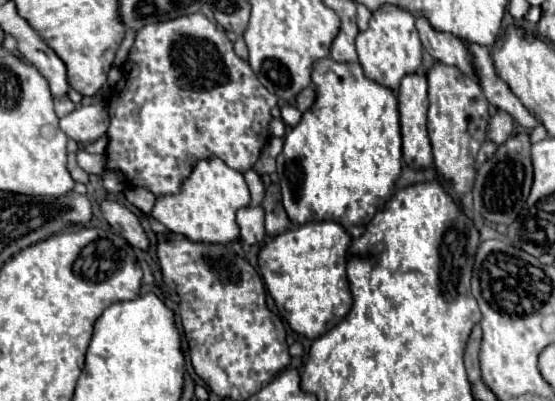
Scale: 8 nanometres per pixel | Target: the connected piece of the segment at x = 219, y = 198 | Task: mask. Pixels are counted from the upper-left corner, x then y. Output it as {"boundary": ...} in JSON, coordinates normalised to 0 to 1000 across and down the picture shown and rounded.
{"boundary":[[[359,397],[344,436],[330,446],[326,476],[315,486],[290,486],[276,516],[276,541],[290,551],[305,576],[326,581],[344,601],[413,606],[431,591],[423,531],[449,511],[449,471],[431,426],[413,421],[398,397]]]}

